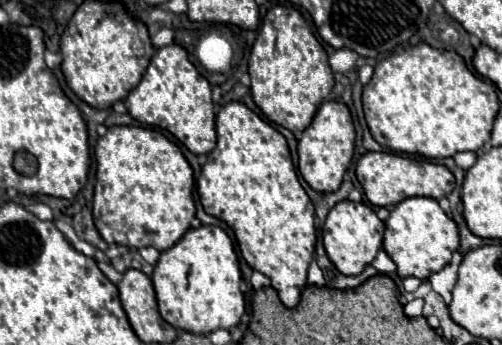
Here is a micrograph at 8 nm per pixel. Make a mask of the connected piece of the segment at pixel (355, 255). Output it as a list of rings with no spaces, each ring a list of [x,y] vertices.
[[[343,200],[331,208],[325,220],[323,244],[325,244],[327,256],[337,266],[337,270],[347,276],[353,276],[353,274],[361,274],[363,268],[375,260],[383,244],[383,232],[385,232],[385,224],[377,218],[373,208],[369,208],[363,202]]]

